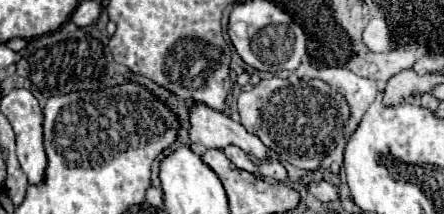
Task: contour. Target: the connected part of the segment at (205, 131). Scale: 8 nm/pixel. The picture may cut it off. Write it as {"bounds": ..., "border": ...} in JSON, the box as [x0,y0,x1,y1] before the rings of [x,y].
{"bounds":[189,104,269,158],"border":[[[195,104],[191,110],[189,136],[195,144],[203,144],[207,148],[223,150],[227,146],[239,146],[243,152],[255,158],[267,158],[269,154],[269,150],[255,134],[249,134],[239,122],[231,120],[223,112],[203,104]]]}

